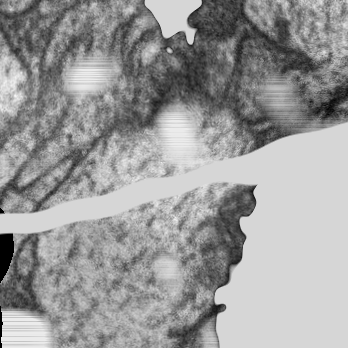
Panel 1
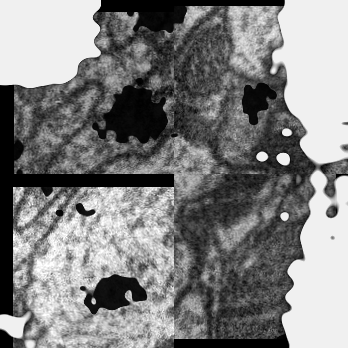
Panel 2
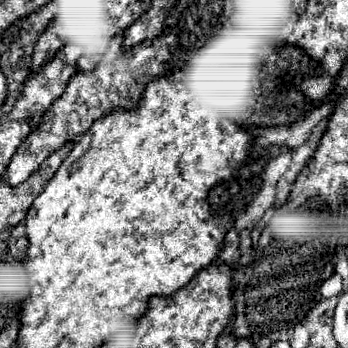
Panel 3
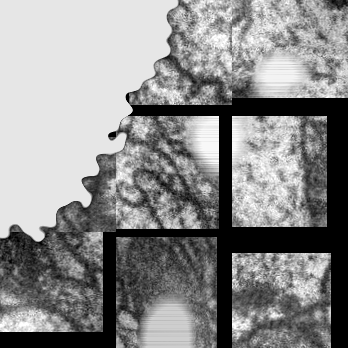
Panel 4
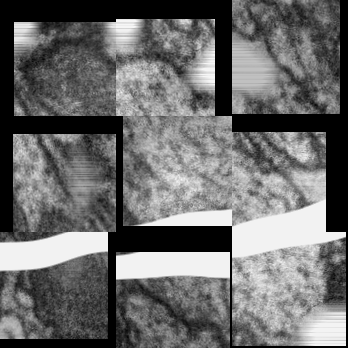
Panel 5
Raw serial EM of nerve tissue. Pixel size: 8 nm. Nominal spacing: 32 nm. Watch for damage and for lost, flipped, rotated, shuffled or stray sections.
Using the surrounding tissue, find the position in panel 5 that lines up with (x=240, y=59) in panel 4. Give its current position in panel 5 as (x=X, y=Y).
(x=129, y=130)

